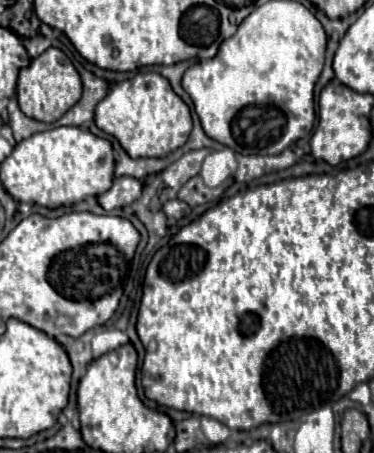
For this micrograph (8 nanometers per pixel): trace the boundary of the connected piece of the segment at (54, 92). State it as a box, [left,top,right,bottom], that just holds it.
[16,47,82,123]

